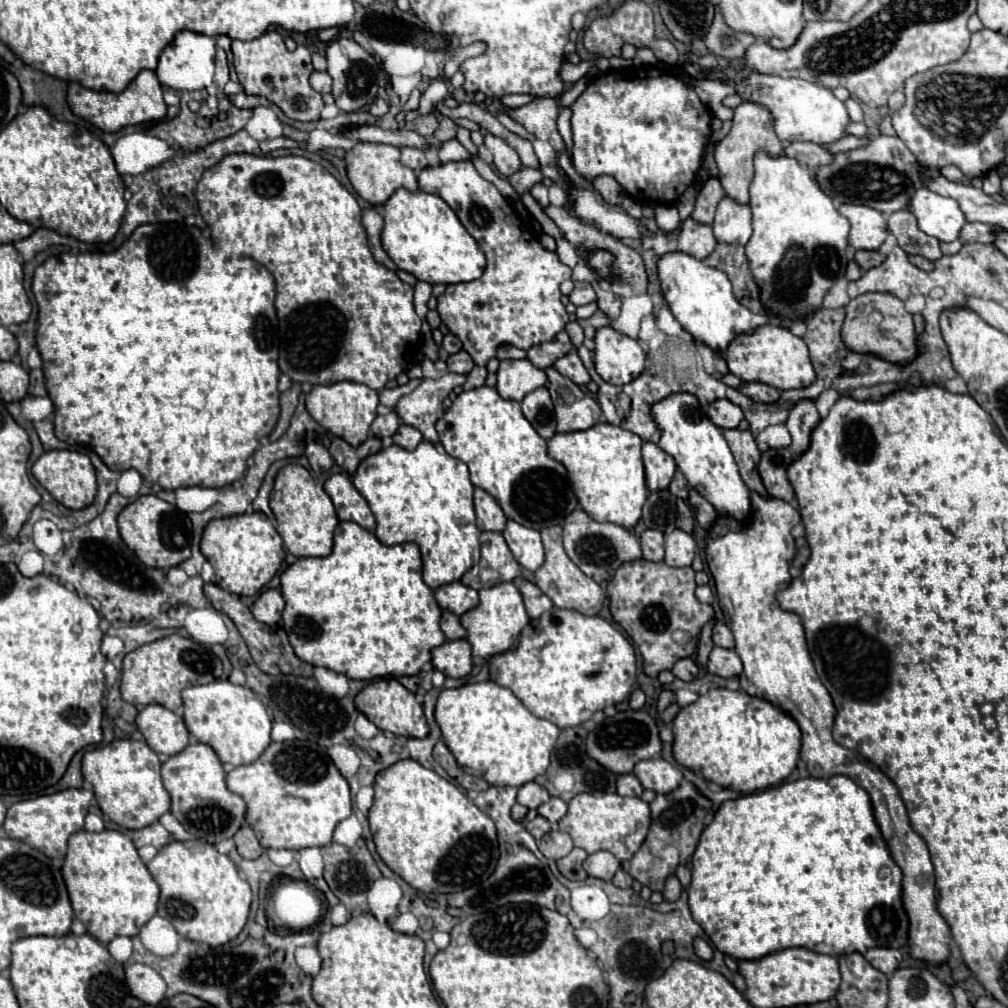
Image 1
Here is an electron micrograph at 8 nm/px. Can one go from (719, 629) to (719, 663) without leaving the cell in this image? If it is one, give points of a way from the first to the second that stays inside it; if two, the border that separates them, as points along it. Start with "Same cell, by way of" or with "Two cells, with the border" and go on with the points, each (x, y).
Two cells, with the border (715, 645), (719, 646), (720, 648), (735, 649)

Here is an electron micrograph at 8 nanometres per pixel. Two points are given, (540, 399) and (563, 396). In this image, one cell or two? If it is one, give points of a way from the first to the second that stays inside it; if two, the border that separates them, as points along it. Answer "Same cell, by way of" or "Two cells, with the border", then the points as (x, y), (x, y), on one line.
Two cells, with the border (548, 388), (548, 390), (550, 391), (550, 396), (553, 400), (555, 419), (557, 422), (557, 433)

